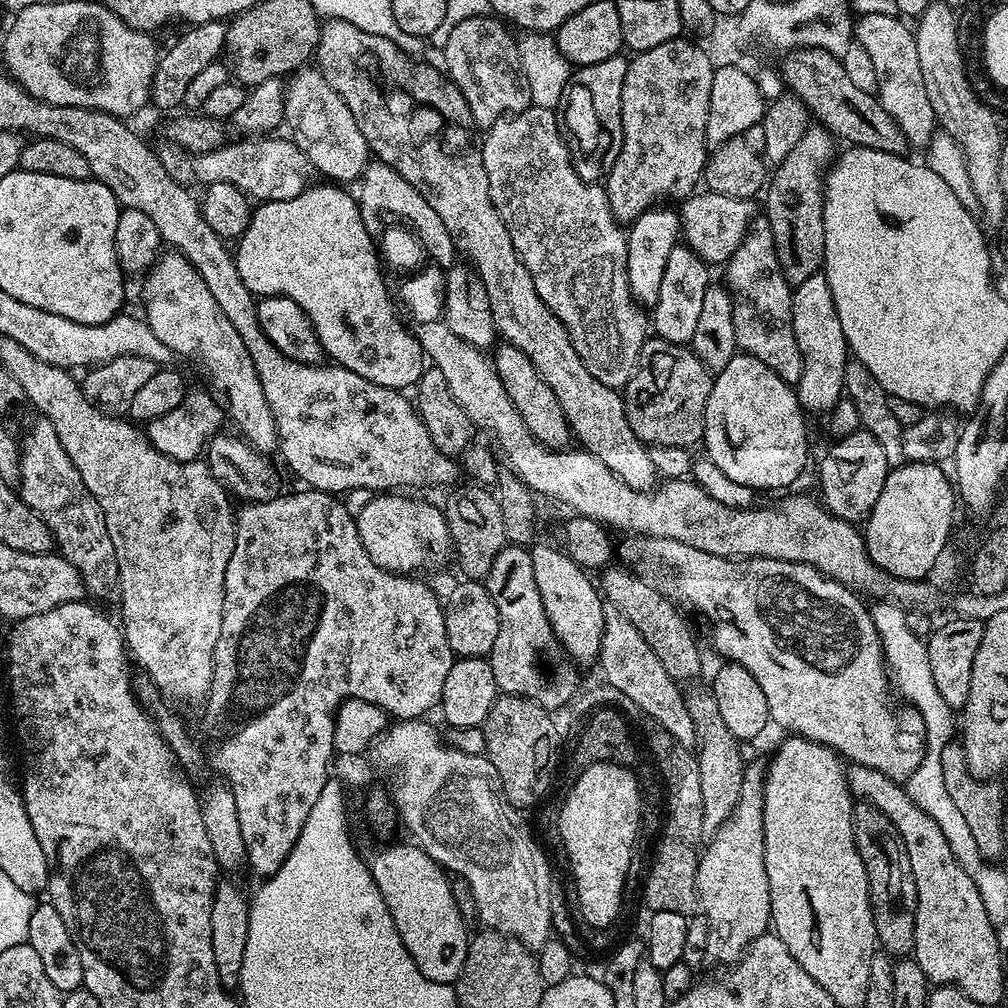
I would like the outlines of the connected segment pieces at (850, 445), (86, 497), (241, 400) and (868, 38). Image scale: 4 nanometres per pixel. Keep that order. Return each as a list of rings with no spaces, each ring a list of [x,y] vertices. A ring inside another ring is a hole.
[[[863,430],[847,434],[832,445],[833,448],[825,454],[818,469],[822,503],[839,520],[867,521],[868,515],[874,510],[874,502],[878,502],[878,494],[882,494],[882,482],[886,482],[890,471],[886,454],[882,446],[878,446],[874,434]]]
[[[37,419],[37,424],[22,436],[20,447],[21,482],[18,495],[30,510],[34,510],[46,522],[52,532],[52,539],[59,555],[70,561],[84,580],[87,595],[108,596],[117,591],[119,578],[118,562],[115,561],[114,542],[110,542],[110,530],[106,530],[106,518],[90,490],[86,490],[86,482],[82,482],[82,474],[70,462],[70,454],[58,442],[58,434],[54,426],[46,419]]]
[[[164,250],[157,255],[155,264],[148,269],[143,280],[144,300],[148,305],[145,306],[142,316],[150,330],[177,357],[197,356],[204,363],[204,368],[208,371],[213,386],[217,388],[215,391],[226,401],[226,412],[231,423],[233,420],[240,427],[239,435],[257,452],[261,454],[275,453],[279,449],[280,439],[274,422],[274,414],[270,410],[270,402],[266,402],[266,394],[262,390],[262,382],[258,378],[258,370],[254,370],[254,362],[250,358],[238,330],[234,330],[234,326],[226,318],[226,314],[222,314],[218,302],[214,302],[214,294],[210,294],[202,274],[198,274],[196,267],[188,261],[183,253],[177,250]]]
[[[863,13],[854,24],[855,43],[861,44],[874,62],[874,74],[878,74],[875,97],[880,105],[894,118],[909,145],[927,146],[938,125],[934,106],[922,86],[922,66],[918,66],[918,50],[913,29],[903,19],[886,14]]]

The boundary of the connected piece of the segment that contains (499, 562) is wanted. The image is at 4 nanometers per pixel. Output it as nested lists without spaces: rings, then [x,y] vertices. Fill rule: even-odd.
[[[505,545],[498,558],[494,558],[486,583],[490,598],[494,598],[494,606],[498,606],[500,619],[498,638],[490,657],[497,689],[510,696],[532,700],[549,710],[566,707],[576,696],[578,670],[569,659],[564,658],[560,672],[556,672],[556,663],[562,657],[562,645],[552,632],[542,606],[542,594],[538,594],[538,585],[534,583],[531,551],[523,545]]]

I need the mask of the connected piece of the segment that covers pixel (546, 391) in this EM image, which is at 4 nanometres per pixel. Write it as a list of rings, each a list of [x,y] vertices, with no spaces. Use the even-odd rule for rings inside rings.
[[[507,342],[501,343],[495,352],[494,363],[498,378],[502,380],[502,385],[509,394],[510,402],[514,402],[514,410],[518,410],[522,422],[526,422],[526,430],[530,430],[530,434],[534,434],[534,438],[547,448],[567,449],[570,444],[568,419],[562,406],[558,406],[558,398],[554,398],[554,390],[550,390],[550,386],[546,386],[546,382],[534,368],[534,362],[522,350],[518,350],[513,344]]]

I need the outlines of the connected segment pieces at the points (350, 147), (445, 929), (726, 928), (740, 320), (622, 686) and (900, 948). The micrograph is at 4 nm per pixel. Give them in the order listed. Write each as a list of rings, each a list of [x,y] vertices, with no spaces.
[[[319,67],[299,68],[287,81],[284,90],[284,124],[292,131],[291,139],[304,151],[308,163],[319,175],[320,172],[324,175],[321,177],[332,182],[344,182],[340,180],[356,182],[364,175],[364,170],[370,163],[370,149],[366,138],[362,138],[362,130],[358,130],[358,122],[354,122],[354,114],[350,114],[350,106],[346,106],[346,102],[338,94],[338,90],[334,90],[334,86],[330,86],[330,82],[326,82]]]
[[[415,843],[392,844],[370,860],[372,877],[394,918],[394,926],[426,979],[455,985],[466,962],[469,925],[454,902],[449,875]]]
[[[756,760],[747,765],[742,774],[741,789],[738,790],[738,802],[715,832],[707,837],[708,845],[698,856],[698,874],[696,875],[696,893],[700,899],[702,914],[708,919],[705,957],[709,961],[717,960],[724,966],[731,966],[748,951],[749,946],[769,931],[772,923],[770,906],[770,882],[766,878],[766,858],[764,857],[764,773],[765,761]]]
[[[757,218],[752,221],[748,233],[742,238],[738,250],[734,250],[723,272],[723,283],[732,298],[732,322],[737,349],[749,356],[756,356],[758,362],[766,362],[766,366],[770,366],[778,378],[794,386],[802,374],[802,350],[798,350],[798,338],[794,338],[792,325],[793,285],[789,284],[778,266],[774,230],[770,230],[768,219]]]
[[[605,607],[604,633],[602,634],[602,646],[598,657],[598,665],[604,671],[603,679],[614,690],[622,690],[626,698],[633,700],[637,706],[642,706],[649,721],[657,720],[660,732],[670,734],[681,746],[689,750],[696,748],[696,735],[694,734],[694,722],[690,722],[690,710],[686,710],[684,701],[685,693],[680,692],[681,685],[666,674],[662,662],[646,646],[646,638],[634,630],[630,618],[626,618],[616,608]]]
[[[867,802],[855,805],[852,825],[854,842],[866,868],[870,906],[874,914],[874,930],[879,947],[888,954],[911,953],[918,894],[914,886],[914,874],[910,870],[910,854],[906,854],[906,842],[902,842],[902,834],[898,834],[894,822],[890,822],[890,818],[882,814],[882,810]]]

